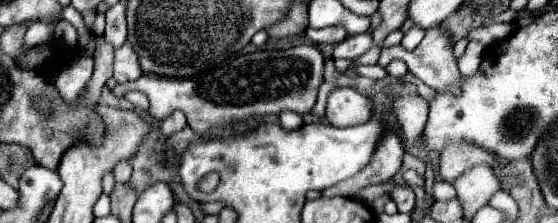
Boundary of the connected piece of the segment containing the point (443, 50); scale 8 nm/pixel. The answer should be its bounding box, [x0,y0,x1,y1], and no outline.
[378,28,462,96]

